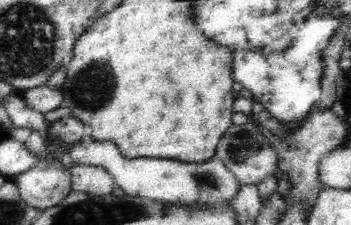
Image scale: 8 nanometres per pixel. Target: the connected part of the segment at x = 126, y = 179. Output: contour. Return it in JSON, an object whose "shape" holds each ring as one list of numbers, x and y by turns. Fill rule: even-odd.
{"shape":[[94,139,88,143,84,140,77,141,76,145,68,149,68,155,76,164,103,167,126,195,138,195,160,203,232,203,241,185,218,156,208,158,208,161,202,163,182,163,172,159,128,159,123,157,116,143,96,142]]}

